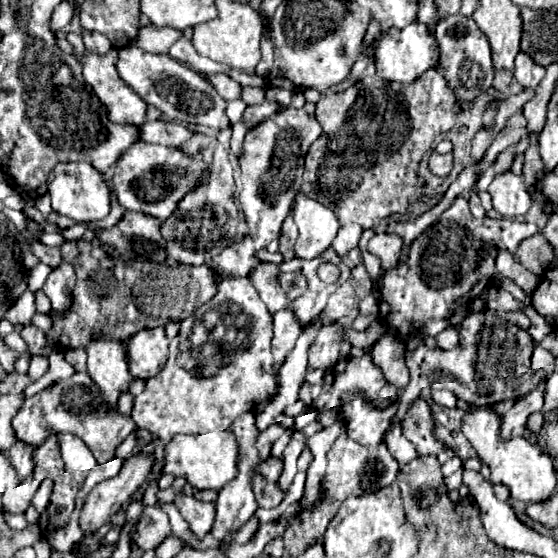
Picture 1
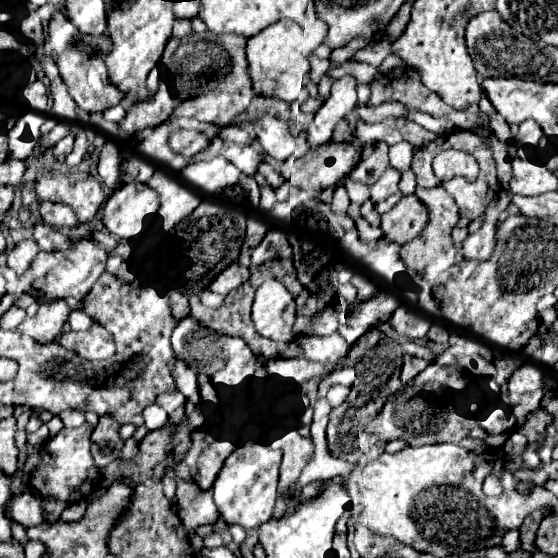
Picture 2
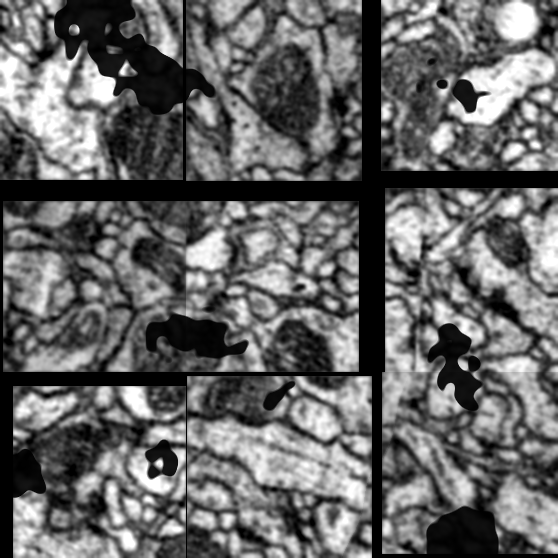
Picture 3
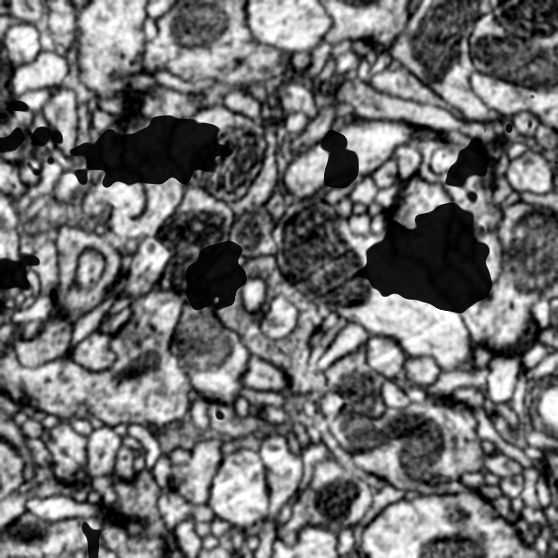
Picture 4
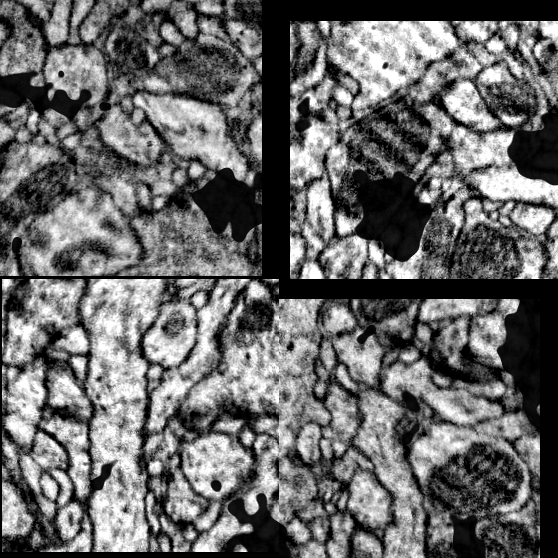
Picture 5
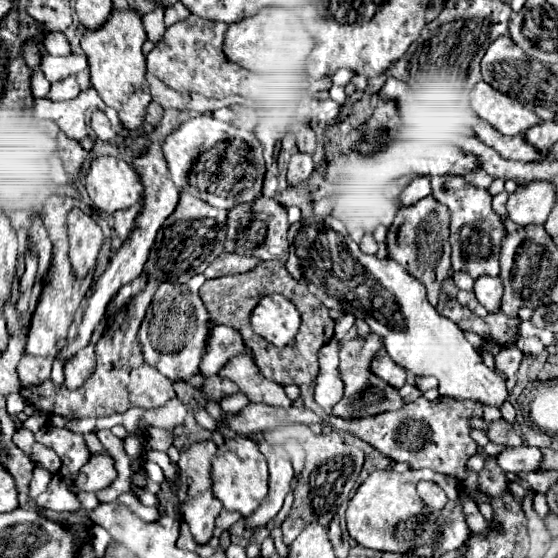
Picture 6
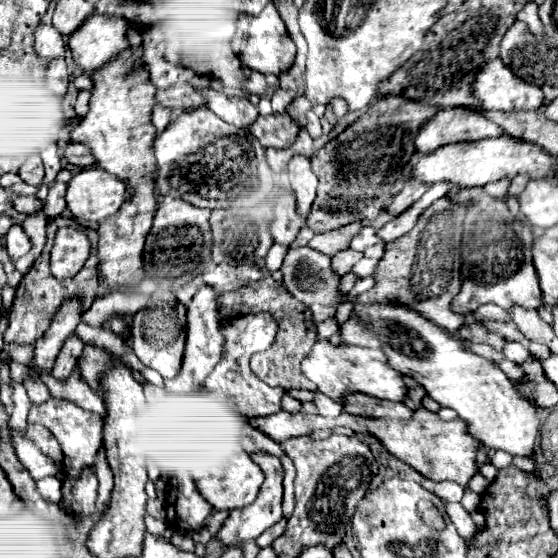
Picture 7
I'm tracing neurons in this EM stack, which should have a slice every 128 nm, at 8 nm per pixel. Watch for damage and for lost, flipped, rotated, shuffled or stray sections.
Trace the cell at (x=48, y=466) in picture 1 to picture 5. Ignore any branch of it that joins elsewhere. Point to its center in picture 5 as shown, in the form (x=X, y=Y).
(x=48, y=452)

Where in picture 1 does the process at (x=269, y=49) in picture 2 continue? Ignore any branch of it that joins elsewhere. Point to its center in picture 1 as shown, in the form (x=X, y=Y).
(x=234, y=39)

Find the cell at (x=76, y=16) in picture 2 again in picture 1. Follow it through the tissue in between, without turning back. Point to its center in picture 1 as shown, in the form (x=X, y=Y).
(x=124, y=107)

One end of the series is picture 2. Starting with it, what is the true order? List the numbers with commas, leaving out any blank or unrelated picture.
2, 4, 6, 7, 5, 3, 1

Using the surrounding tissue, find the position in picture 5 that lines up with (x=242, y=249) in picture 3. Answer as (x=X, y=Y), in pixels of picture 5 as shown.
(x=336, y=271)

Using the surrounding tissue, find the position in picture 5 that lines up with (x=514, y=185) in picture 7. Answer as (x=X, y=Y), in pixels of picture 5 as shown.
(x=507, y=202)

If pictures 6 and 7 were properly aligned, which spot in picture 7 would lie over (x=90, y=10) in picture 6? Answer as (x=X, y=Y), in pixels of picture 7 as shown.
(x=86, y=37)

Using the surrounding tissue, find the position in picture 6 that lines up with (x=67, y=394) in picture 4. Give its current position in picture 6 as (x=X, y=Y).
(x=60, y=401)

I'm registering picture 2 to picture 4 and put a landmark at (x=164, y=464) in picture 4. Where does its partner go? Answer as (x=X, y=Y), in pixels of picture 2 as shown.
(x=165, y=467)

